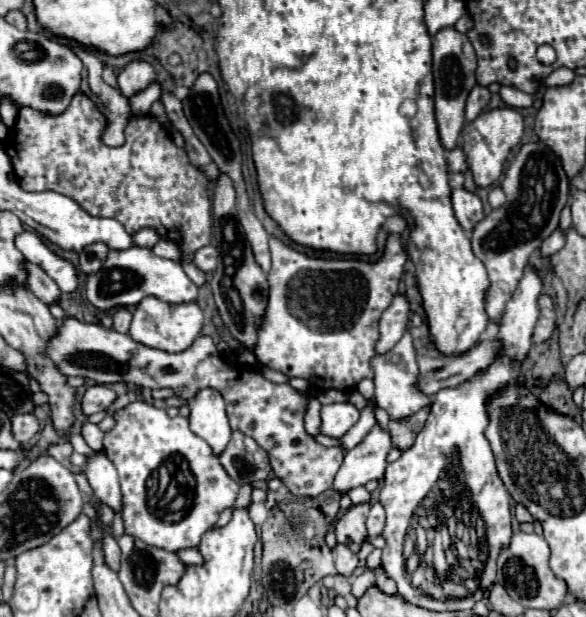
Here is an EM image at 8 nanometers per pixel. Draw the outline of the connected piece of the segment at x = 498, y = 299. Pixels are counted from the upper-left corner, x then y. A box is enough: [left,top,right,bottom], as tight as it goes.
[472,141,570,321]

